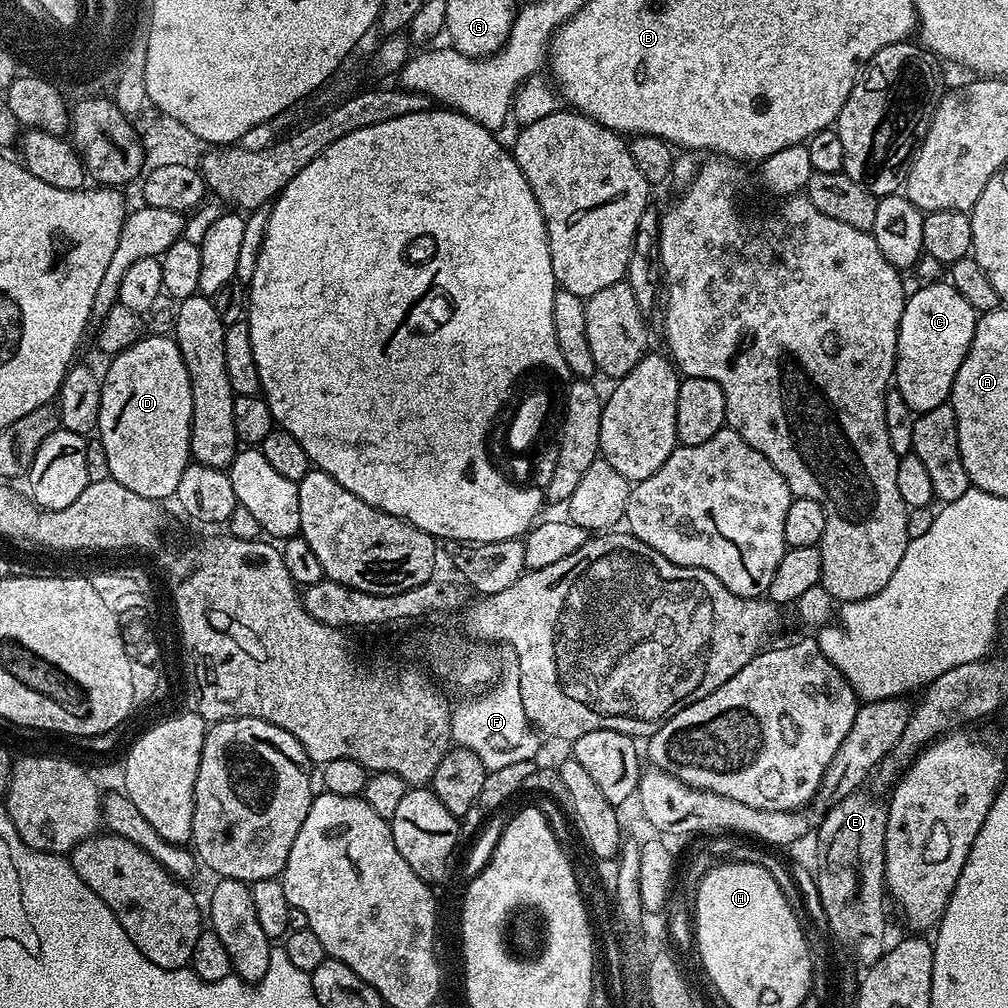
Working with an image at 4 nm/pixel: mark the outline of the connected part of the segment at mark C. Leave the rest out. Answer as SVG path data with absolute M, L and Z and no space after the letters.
M950 282L924 284L918 294L905 299L896 331L895 391L906 398L913 413L929 412L949 403L958 366L970 350L978 314Z

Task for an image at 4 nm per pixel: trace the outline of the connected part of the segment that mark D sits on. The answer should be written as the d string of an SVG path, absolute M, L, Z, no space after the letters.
M141 336L134 346L122 350L107 361L108 369L100 385L100 413L98 414L98 439L106 450L110 462L110 477L126 490L134 490L141 498L157 502L171 501L178 490L182 470L190 462L192 450L192 387L186 362L178 350L175 339L168 336Z

